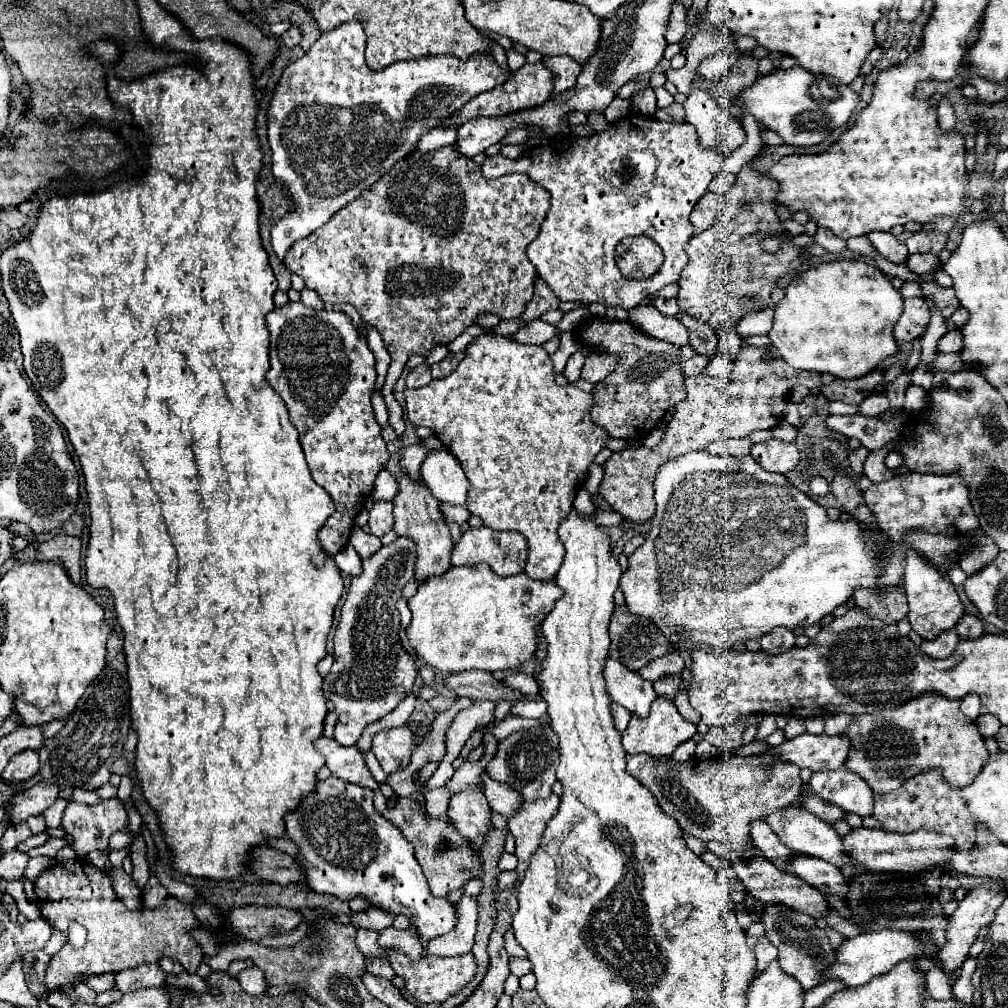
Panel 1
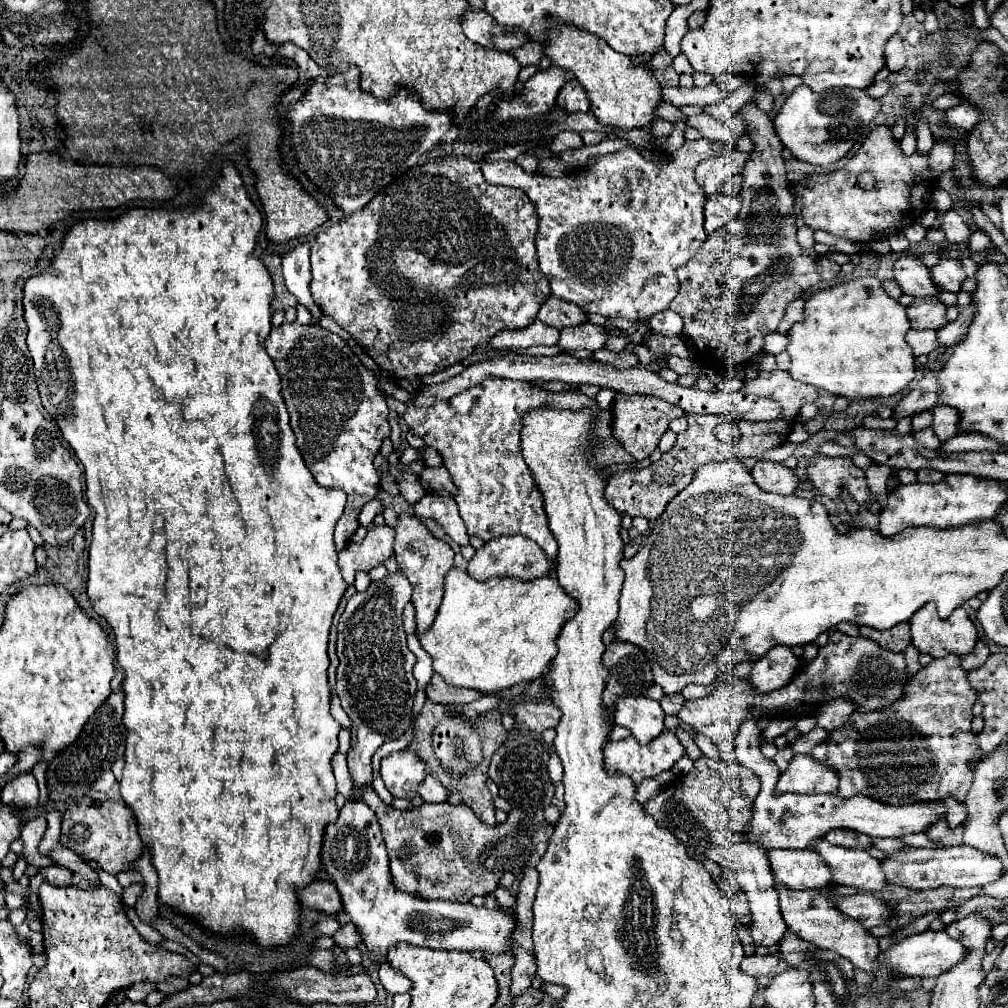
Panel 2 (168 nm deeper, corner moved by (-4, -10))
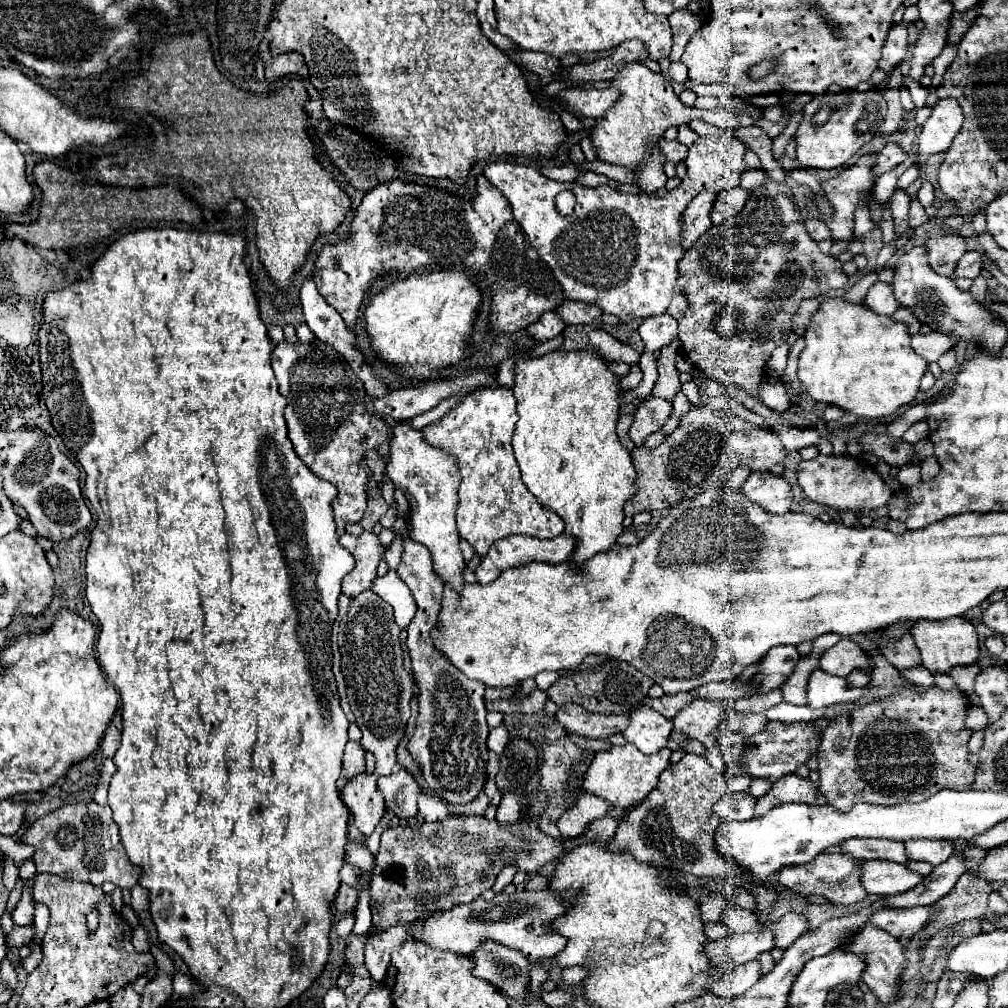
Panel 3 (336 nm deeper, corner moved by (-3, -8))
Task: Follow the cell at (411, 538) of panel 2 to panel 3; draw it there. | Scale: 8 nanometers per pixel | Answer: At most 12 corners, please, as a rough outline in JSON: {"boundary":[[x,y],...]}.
{"boundary":[[405,538],[397,574],[419,716],[407,750],[431,792],[469,804],[487,780],[485,686],[431,640],[443,584]]}

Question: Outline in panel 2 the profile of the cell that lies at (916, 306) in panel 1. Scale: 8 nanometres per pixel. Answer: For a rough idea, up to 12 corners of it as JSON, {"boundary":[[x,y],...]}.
{"boundary":[[908,330],[914,356],[938,348],[934,330]]}

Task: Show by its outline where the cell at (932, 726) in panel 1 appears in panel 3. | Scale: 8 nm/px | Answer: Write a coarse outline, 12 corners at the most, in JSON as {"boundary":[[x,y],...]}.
{"boundary":[[897,690],[823,732],[819,792],[971,790],[961,690]]}

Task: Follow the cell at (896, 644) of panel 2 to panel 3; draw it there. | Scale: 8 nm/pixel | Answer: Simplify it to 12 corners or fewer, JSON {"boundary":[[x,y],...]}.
{"boundary":[[913,638],[881,646],[881,654],[899,670],[921,666]]}

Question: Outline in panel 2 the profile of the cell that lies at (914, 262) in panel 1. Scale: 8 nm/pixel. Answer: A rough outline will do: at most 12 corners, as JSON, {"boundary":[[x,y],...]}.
{"boundary":[[942,258],[930,268],[934,284],[948,292],[960,292],[960,260]]}

